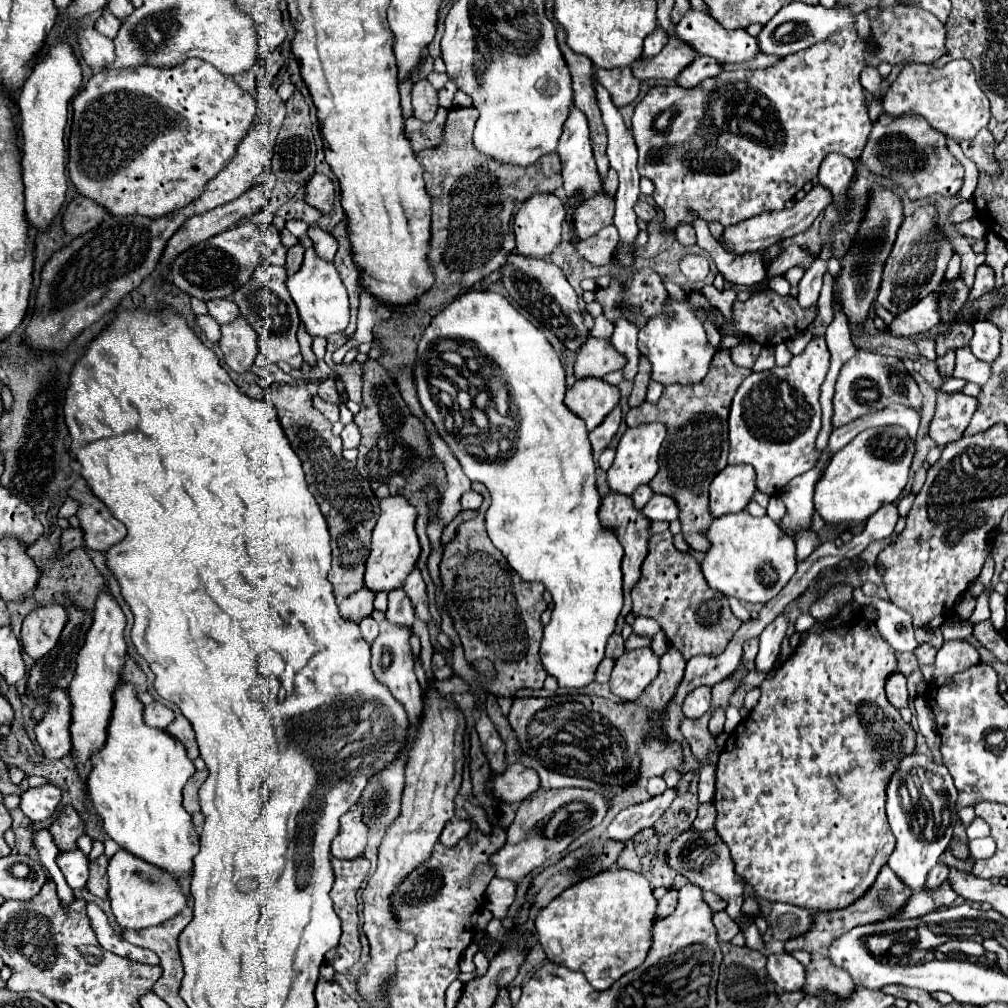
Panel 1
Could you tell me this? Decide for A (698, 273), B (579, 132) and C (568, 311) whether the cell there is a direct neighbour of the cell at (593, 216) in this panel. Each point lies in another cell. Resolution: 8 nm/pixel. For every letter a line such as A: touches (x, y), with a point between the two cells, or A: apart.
A: apart
B: touches (593, 196)
C: apart

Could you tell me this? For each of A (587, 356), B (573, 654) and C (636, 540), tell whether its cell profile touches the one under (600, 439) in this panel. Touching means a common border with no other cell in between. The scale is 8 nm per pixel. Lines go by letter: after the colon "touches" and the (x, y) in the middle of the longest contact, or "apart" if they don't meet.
A: apart
B: touches (590, 442)
C: apart

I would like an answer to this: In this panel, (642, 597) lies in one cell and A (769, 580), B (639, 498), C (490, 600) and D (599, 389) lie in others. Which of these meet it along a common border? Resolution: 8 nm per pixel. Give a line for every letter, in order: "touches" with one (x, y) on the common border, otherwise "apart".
A: touches (709, 585)
B: apart
C: apart
D: apart

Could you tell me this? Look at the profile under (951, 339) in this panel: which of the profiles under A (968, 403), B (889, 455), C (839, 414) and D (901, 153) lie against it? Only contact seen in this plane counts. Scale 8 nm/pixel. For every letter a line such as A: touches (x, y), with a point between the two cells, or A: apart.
A: apart
B: apart
C: apart
D: apart

